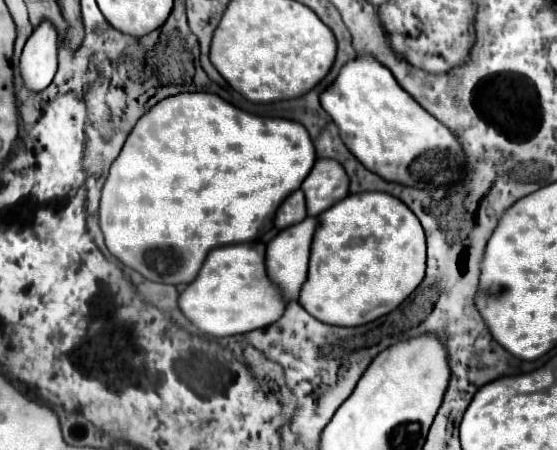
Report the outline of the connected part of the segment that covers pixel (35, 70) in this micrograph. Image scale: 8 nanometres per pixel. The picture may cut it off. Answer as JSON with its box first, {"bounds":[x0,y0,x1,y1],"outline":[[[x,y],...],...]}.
{"bounds":[21,20,57,90],"outline":[[[43,20],[33,28],[23,54],[21,54],[21,76],[29,90],[45,90],[57,72],[57,30],[49,20]]]}

